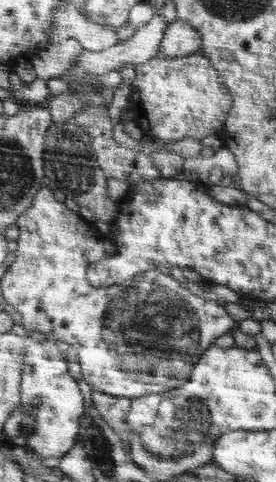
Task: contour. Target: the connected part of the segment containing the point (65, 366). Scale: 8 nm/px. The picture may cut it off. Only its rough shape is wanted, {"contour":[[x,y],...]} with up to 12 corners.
{"contour":[[31,340],[23,406],[28,447],[63,458],[86,411],[72,358],[57,340]]}

